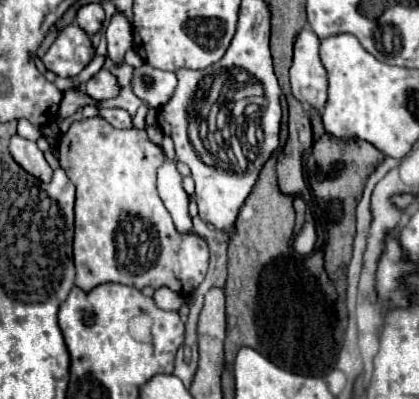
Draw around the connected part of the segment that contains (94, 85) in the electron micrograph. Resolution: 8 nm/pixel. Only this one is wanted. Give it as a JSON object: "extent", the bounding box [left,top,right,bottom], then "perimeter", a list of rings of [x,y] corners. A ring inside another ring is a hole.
{"extent":[85,70,119,100],"perimeter":[[[99,70],[95,76],[89,78],[87,82],[87,88],[85,92],[95,98],[95,100],[109,100],[109,98],[115,98],[119,94],[119,82],[117,82],[117,76],[111,74],[109,70]]]}

